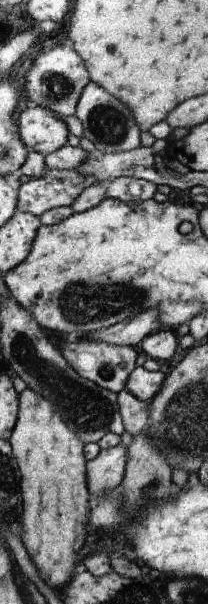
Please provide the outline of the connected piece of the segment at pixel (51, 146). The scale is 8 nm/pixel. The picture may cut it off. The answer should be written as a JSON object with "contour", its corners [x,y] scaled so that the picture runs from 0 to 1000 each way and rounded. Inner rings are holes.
{"contour":[[[221,177],[106,184],[82,202],[96,228],[130,247],[245,255],[327,238],[332,212],[298,194]]]}

